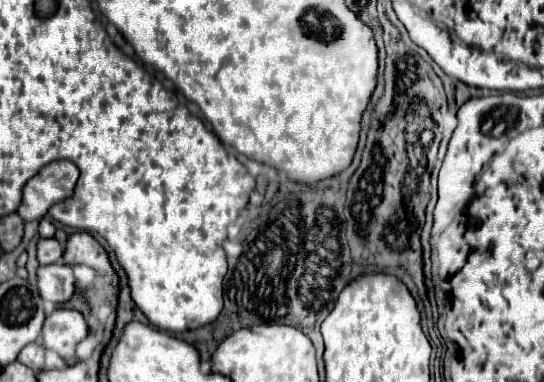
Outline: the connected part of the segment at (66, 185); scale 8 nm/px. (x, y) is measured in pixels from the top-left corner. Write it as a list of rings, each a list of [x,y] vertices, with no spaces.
[[[59,160],[43,166],[23,188],[23,200],[17,214],[29,220],[41,220],[49,206],[73,194],[79,178],[79,168],[69,160]]]

